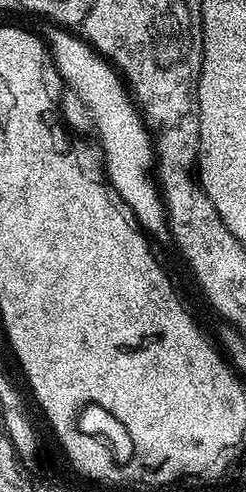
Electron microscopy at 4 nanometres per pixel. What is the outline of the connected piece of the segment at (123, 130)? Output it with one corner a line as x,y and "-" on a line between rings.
56,24
49,27
49,30
42,34
43,41
52,55
52,65
56,67
57,75
68,81
67,89
85,102
91,114
91,125
94,130
96,128
100,146
104,149
104,170
108,173
109,182
107,185
114,191
115,197
127,207
131,217
153,239
167,239
170,234
168,212
162,191
154,177
154,139
148,127
144,125
143,117
121,75
112,63
93,50
83,37
75,38
71,29
61,28

